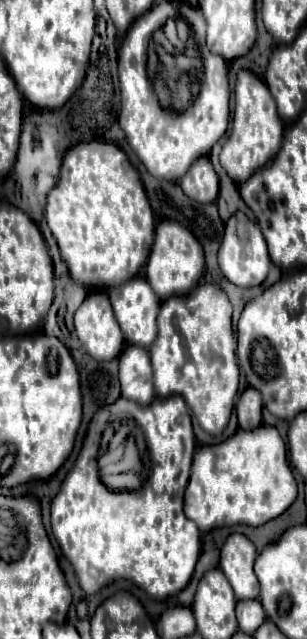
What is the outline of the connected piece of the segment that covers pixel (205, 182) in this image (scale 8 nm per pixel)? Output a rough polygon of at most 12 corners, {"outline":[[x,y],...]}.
{"outline":[[198,157],[180,179],[184,193],[200,203],[216,201],[218,175]]}

